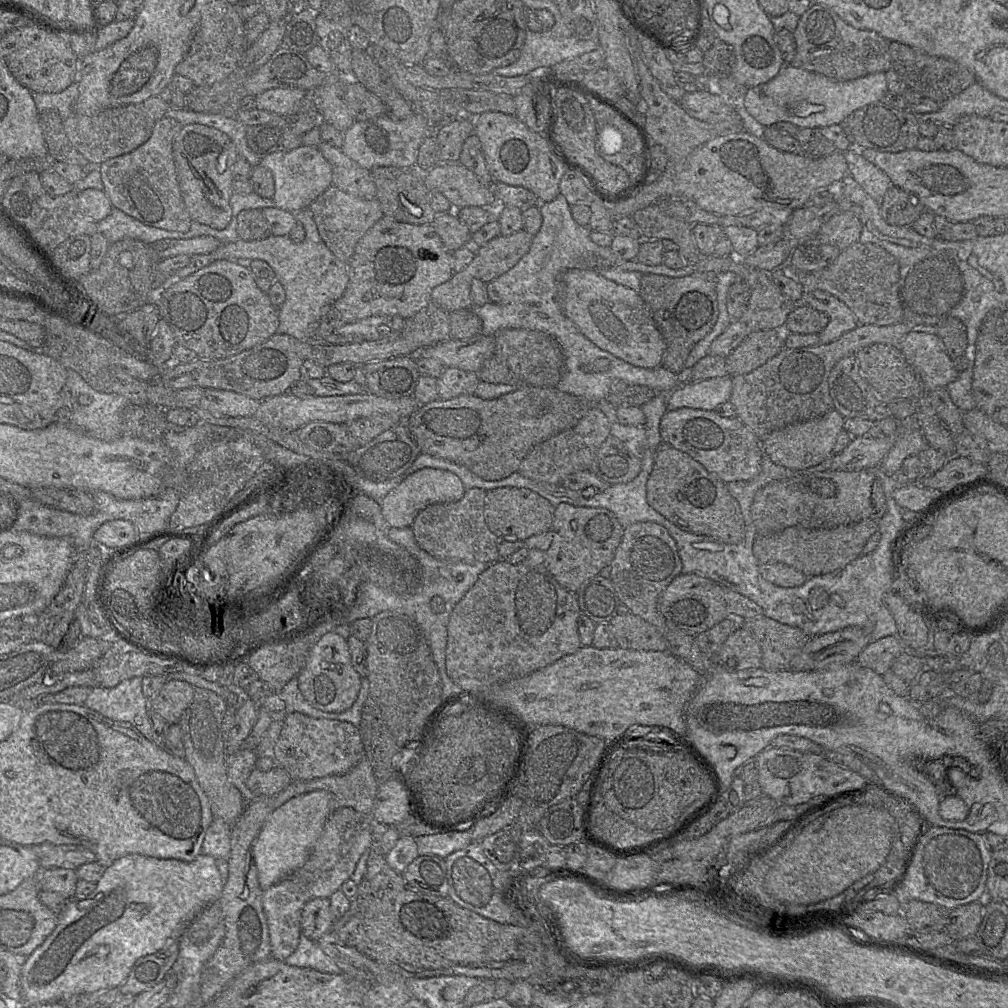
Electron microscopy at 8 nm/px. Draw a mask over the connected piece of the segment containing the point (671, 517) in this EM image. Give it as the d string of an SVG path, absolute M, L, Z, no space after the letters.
M662 442L657 448L653 469L646 484L649 505L680 529L694 534L717 538L728 544L738 544L745 538L746 526L738 501L730 494L727 484L688 454Z

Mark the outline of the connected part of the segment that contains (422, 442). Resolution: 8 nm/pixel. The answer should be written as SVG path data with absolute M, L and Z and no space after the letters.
M520 386L512 393L489 400L476 395L437 399L420 405L405 419L405 423L421 453L463 465L485 480L501 480L519 470L521 461L535 445L576 425L589 406L582 398L562 392L556 387Z

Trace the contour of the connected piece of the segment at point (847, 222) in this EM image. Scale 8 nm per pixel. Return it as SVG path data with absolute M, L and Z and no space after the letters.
M840 211L820 227L817 237L824 243L844 250L858 242L861 232L860 219L853 212Z

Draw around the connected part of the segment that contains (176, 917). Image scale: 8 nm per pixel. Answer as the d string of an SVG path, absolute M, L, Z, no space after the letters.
M202 853L191 862L140 854L117 859L104 869L91 894L69 899L53 932L27 957L20 975L23 1004L61 1002L77 994L119 988L138 959L158 952L168 942L179 941L198 915L218 901L224 882L217 859Z

